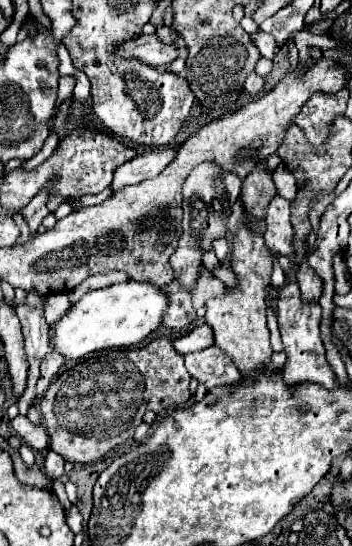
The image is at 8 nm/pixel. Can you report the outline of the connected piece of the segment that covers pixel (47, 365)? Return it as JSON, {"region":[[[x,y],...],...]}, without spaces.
{"region":[[[50,349],[48,355],[42,359],[42,365],[40,365],[40,379],[38,379],[38,385],[36,385],[38,395],[48,389],[52,377],[58,373],[62,363],[64,363],[64,357],[56,349]]]}

